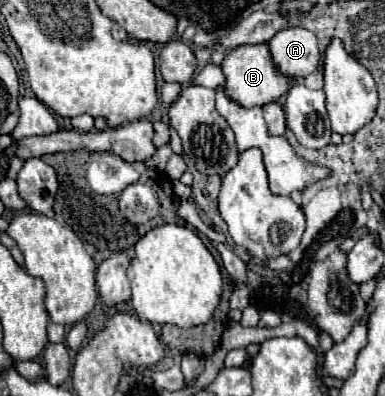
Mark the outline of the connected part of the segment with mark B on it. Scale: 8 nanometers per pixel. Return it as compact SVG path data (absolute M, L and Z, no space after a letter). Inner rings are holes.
M267 44L233 48L229 54L225 54L225 60L221 62L221 70L225 74L223 90L225 90L227 98L231 98L233 102L237 102L243 108L265 106L269 102L275 102L283 92L287 92L293 86L293 82L289 82L289 78L285 78L283 74L277 74L273 60L269 58Z

